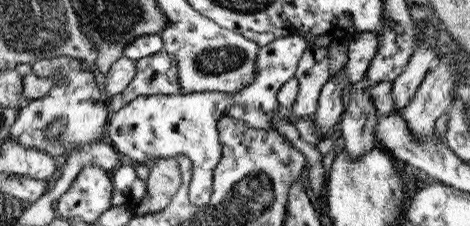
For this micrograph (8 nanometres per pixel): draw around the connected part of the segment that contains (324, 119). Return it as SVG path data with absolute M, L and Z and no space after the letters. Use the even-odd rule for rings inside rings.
M344 66L337 75L323 85L317 110L313 114L317 127L315 133L322 134L323 138L330 136L336 130L337 124L344 113L343 90L348 83Z

